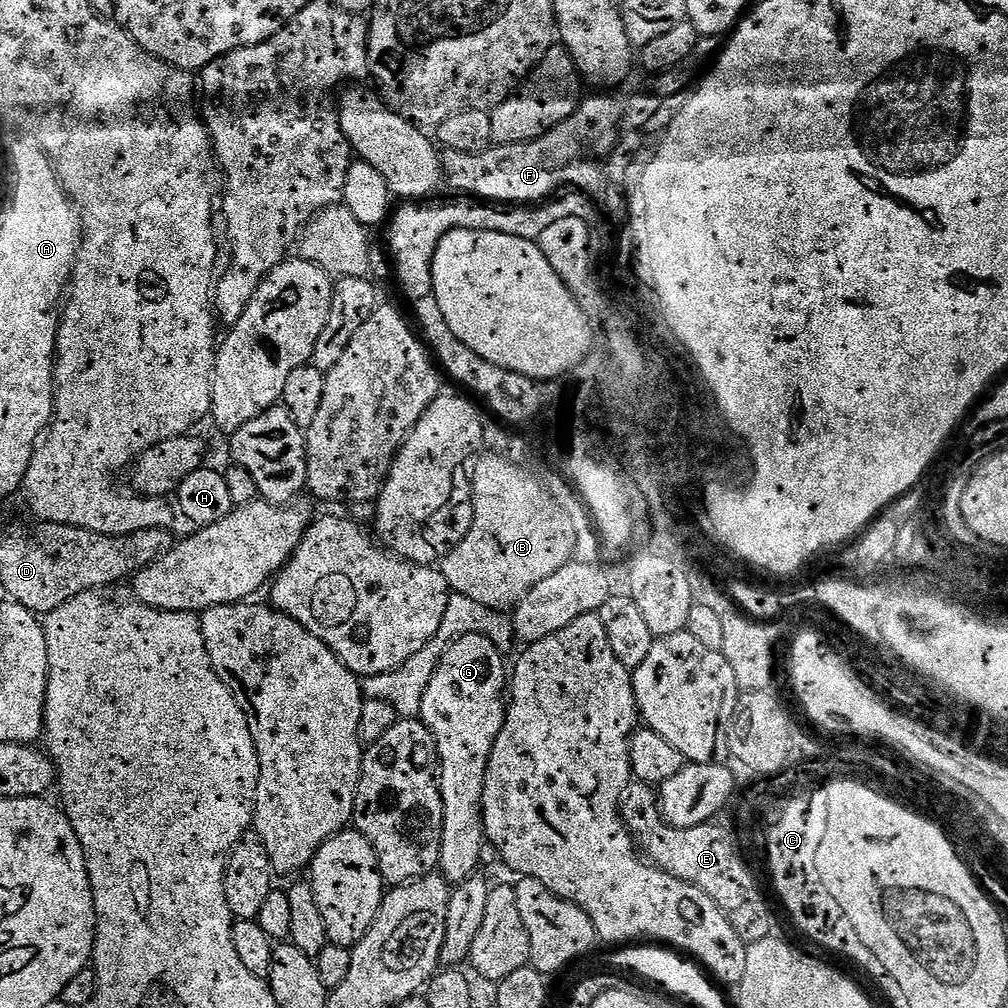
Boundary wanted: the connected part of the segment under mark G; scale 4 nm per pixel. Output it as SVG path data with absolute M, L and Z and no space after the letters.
M482 634L455 637L444 649L422 696L419 719L436 740L444 807L438 872L452 886L477 875L480 855L486 849L484 779L492 747L506 715L506 685L510 672L507 667L504 669L504 658L505 653Z

